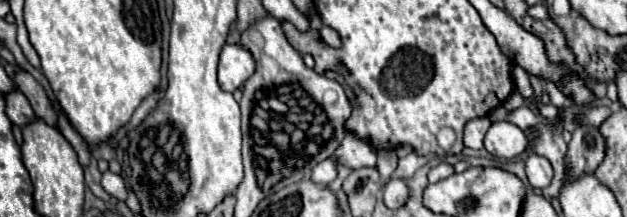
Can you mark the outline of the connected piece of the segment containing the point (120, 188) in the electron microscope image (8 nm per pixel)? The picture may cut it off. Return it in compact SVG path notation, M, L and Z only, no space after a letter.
M104 172L104 176L102 176L102 186L110 186L110 194L116 196L118 200L126 200L126 196L128 196L128 192L126 192L126 184L124 184L124 178L118 176L118 174Z

